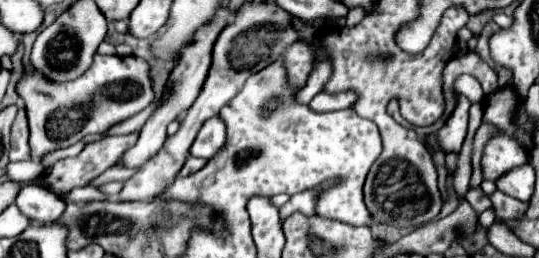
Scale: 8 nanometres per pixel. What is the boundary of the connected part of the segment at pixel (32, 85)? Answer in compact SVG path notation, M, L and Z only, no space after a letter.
M94 56L94 64L86 74L82 74L78 80L72 80L70 84L52 84L44 76L30 74L24 76L18 84L18 94L22 96L30 120L30 154L36 160L42 160L46 154L68 148L76 142L80 142L88 134L102 134L114 124L132 118L134 114L142 112L152 100L154 100L154 88L152 88L152 74L150 64L144 58L138 56Z

